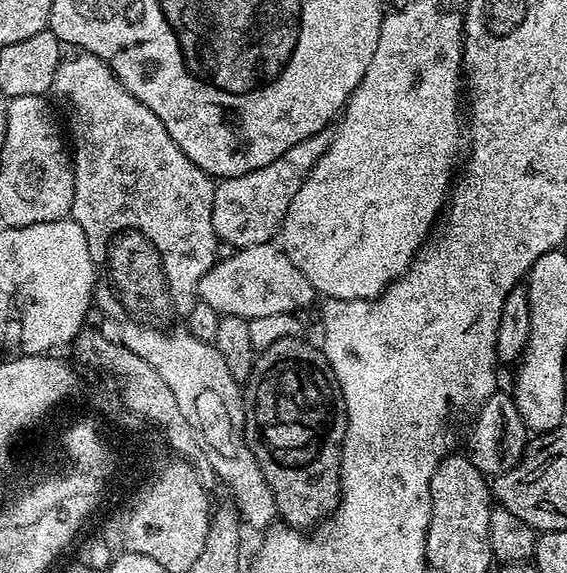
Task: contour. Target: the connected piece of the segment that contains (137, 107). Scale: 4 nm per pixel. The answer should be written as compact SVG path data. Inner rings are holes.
M88 51L72 53L69 59L68 56L61 58L54 73L51 94L57 95L68 110L67 130L74 144L74 205L70 218L82 227L89 242L97 277L95 306L100 306L105 316L111 316L116 311L116 295L124 295L128 311L156 315L156 327L164 327L164 331L144 331L140 328L133 331L130 326L125 326L123 344L158 369L159 376L170 385L183 416L203 443L209 468L216 470L217 477L228 486L233 499L231 502L241 520L247 526L249 523L259 529L273 526L278 519L276 498L270 485L266 485L266 477L262 477L262 469L254 453L250 453L248 448L241 384L230 373L216 346L194 337L187 322L183 327L172 327L172 331L168 331L172 311L168 311L168 295L164 295L164 291L172 291L172 295L188 295L188 291L196 291L204 274L218 261L218 240L212 220L216 192L213 176L198 169L198 165L194 165L194 161L190 161L190 157L178 149L174 137L166 133L166 125L162 125L162 121L158 121L158 117L154 117L154 113L126 89L106 61Z

